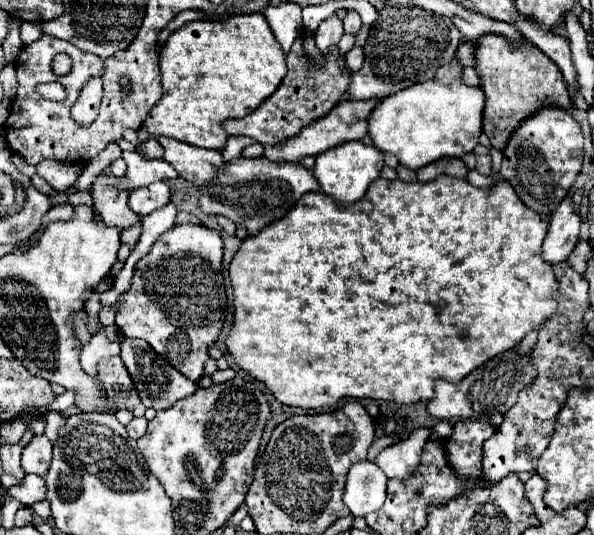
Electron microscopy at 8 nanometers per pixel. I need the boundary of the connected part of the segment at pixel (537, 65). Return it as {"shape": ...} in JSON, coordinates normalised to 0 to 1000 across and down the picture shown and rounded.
{"shape":[[[828,65],[828,73],[811,73],[801,84],[801,95],[801,133],[818,174],[815,249],[825,256],[832,279],[848,282],[859,252],[875,237],[875,230],[906,211],[912,200],[963,200],[963,185],[943,129],[909,92],[896,88],[896,80],[875,95],[875,88],[855,88],[848,73],[835,73],[835,65]]]}

